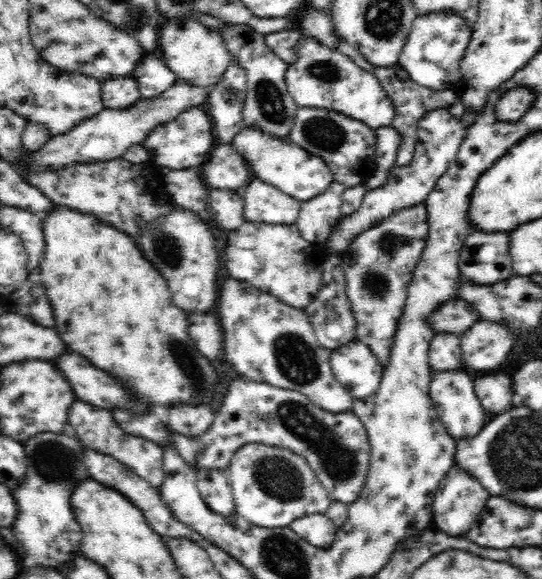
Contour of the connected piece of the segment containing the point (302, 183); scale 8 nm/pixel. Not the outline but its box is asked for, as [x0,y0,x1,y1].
[233,127,334,201]

